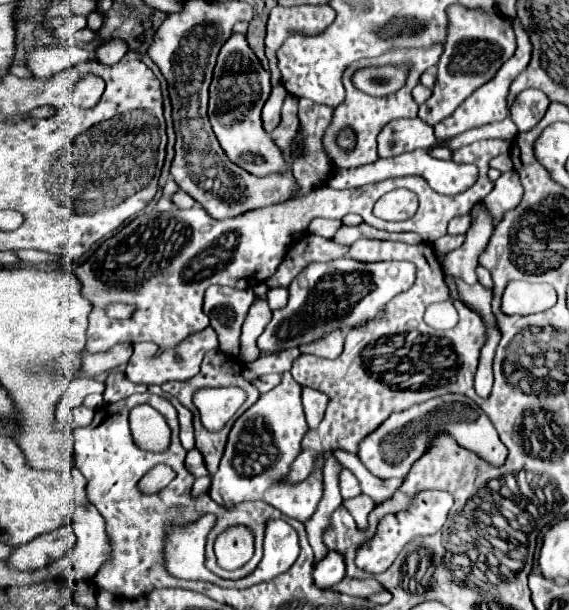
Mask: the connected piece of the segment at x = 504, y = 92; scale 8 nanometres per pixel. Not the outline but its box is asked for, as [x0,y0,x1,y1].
[433,20,531,138]

